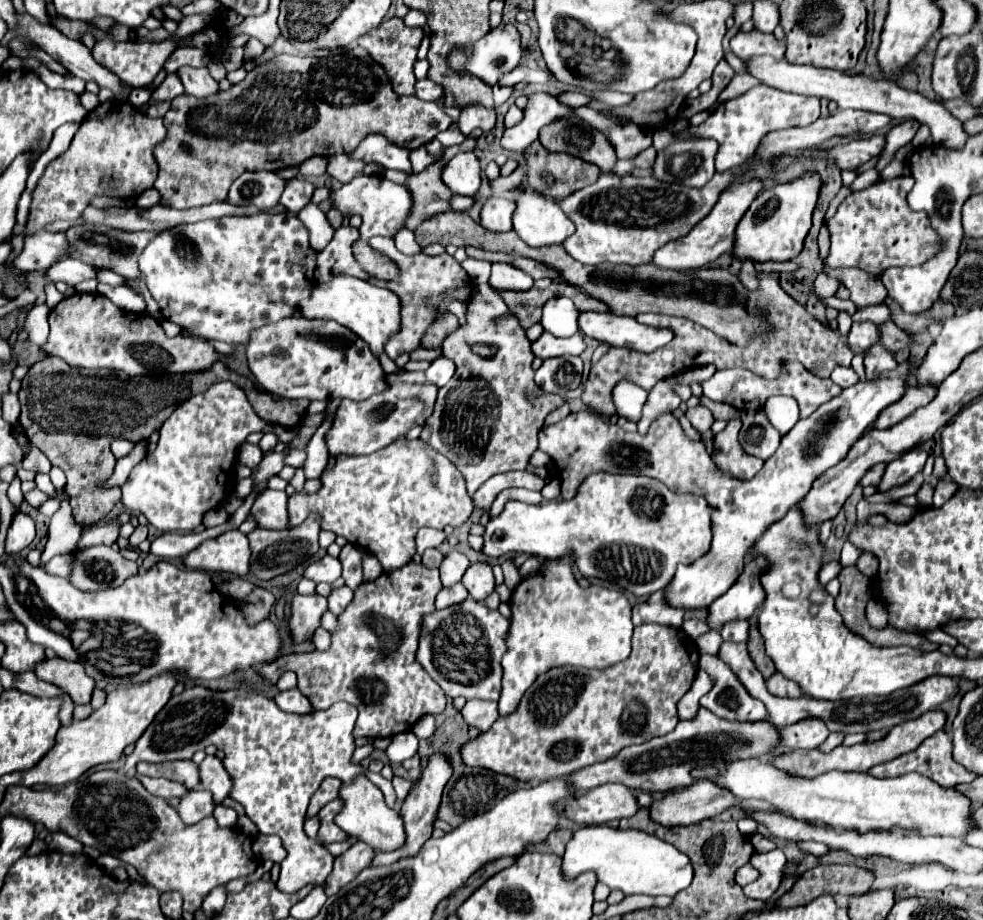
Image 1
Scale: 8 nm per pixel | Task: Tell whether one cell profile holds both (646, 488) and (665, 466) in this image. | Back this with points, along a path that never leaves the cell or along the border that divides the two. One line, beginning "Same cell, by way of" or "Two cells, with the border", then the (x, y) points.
Two cells, with the border (594, 474), (603, 472), (652, 477), (665, 484), (671, 491), (680, 494), (690, 493), (698, 495), (705, 499), (706, 503)

